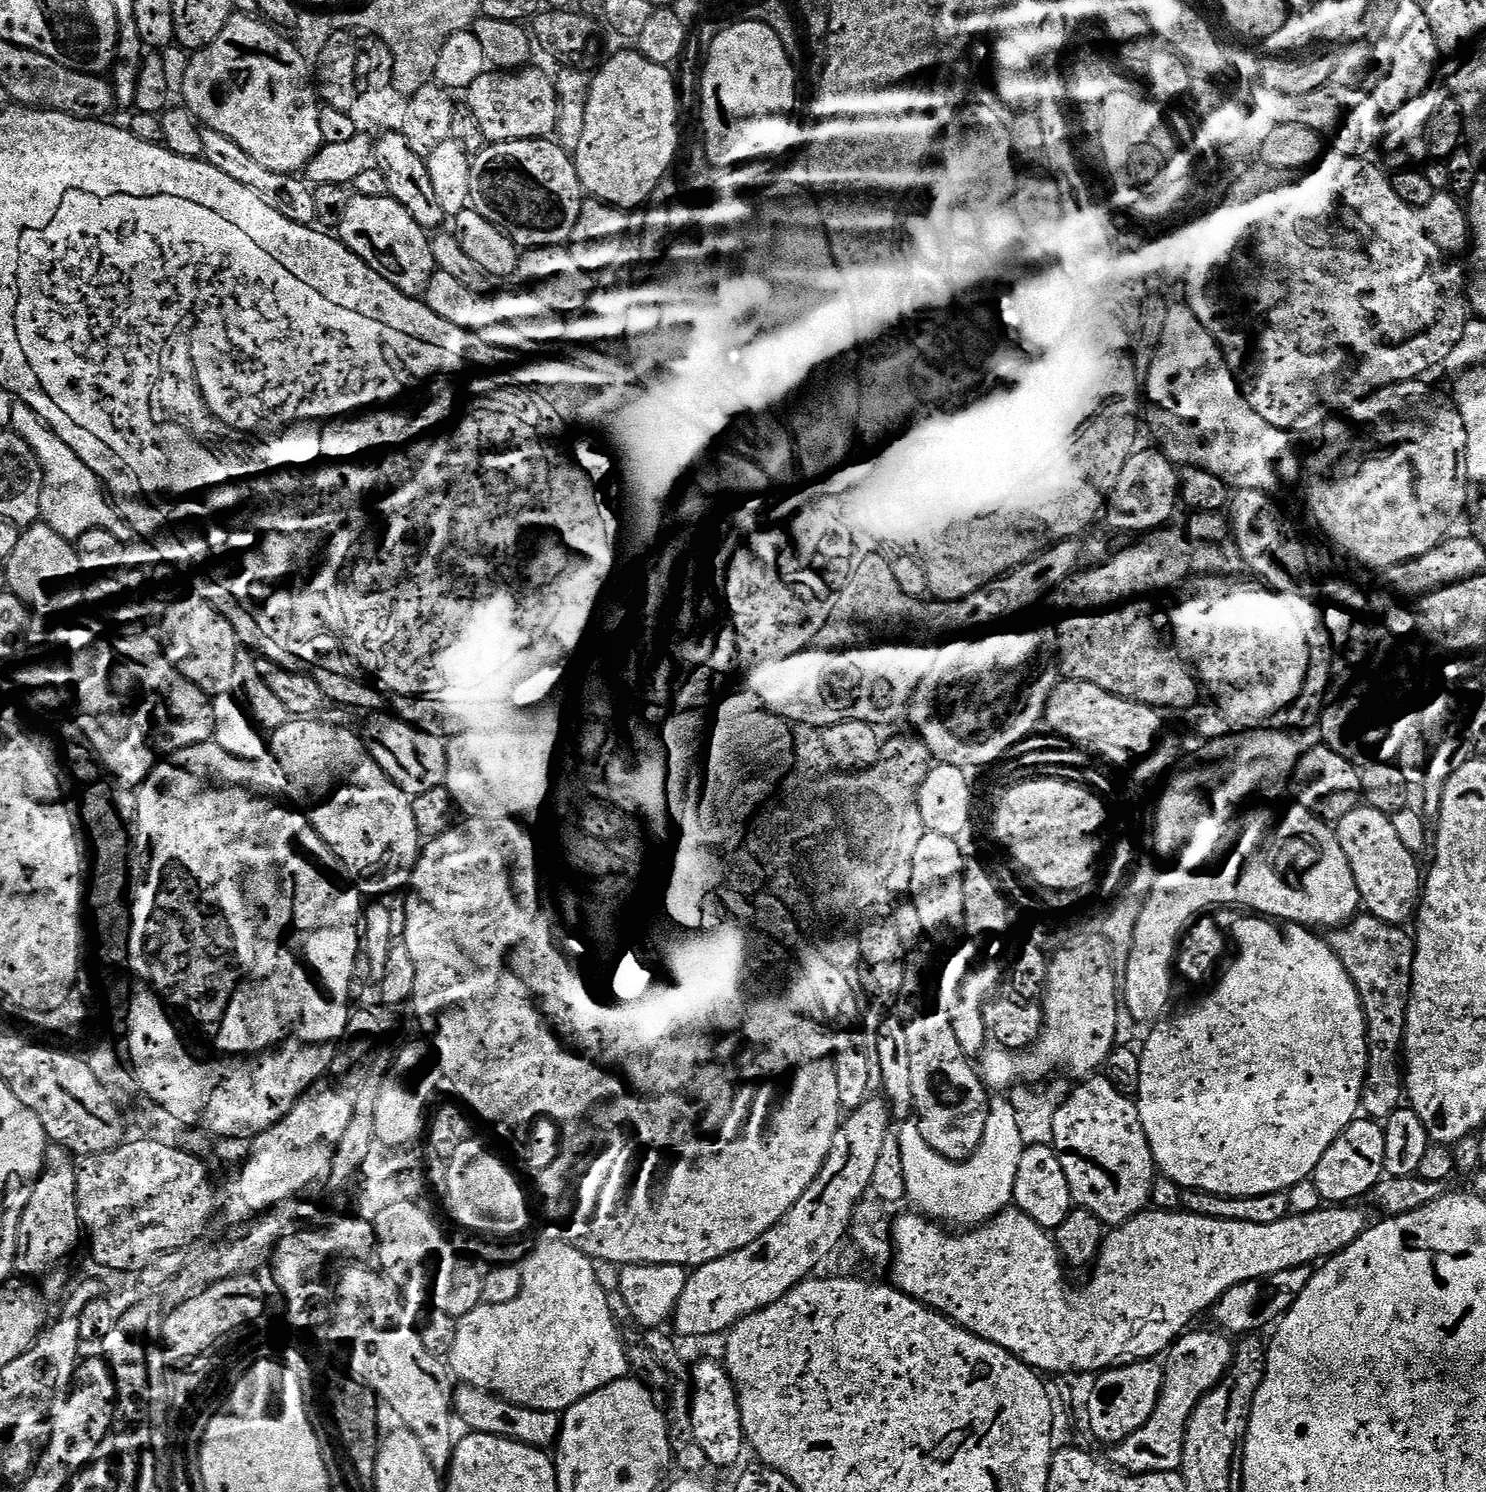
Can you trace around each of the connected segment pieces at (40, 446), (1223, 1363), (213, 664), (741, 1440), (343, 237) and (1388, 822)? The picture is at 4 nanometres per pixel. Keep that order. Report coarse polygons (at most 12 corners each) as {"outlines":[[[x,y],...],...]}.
{"outlines":[[[32,410],[11,429],[43,472],[40,513],[60,535],[85,526],[119,543],[131,527],[97,476]],[[1189,1330],[1168,1349],[1154,1414],[1111,1449],[1133,1475],[1180,1472],[1196,1407],[1233,1341]],[[208,600],[164,612],[166,658],[210,698],[229,695],[238,641]],[[727,1367],[691,1369],[690,1417],[709,1465],[738,1463],[746,1441]],[[352,194],[338,238],[403,292],[434,271],[429,233],[393,196]],[[1367,806],[1334,828],[1363,907],[1407,925],[1422,868],[1385,812]]]}

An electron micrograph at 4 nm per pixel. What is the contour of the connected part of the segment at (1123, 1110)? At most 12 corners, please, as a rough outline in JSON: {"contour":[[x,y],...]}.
{"contour":[[1088,1078],[1057,1111],[1073,1201],[1104,1225],[1158,1177],[1135,1099]]}

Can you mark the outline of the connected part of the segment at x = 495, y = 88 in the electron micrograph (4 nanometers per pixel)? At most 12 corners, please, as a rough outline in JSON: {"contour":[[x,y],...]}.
{"contour":[[532,67],[485,70],[466,106],[485,141],[555,129],[553,77]]}

